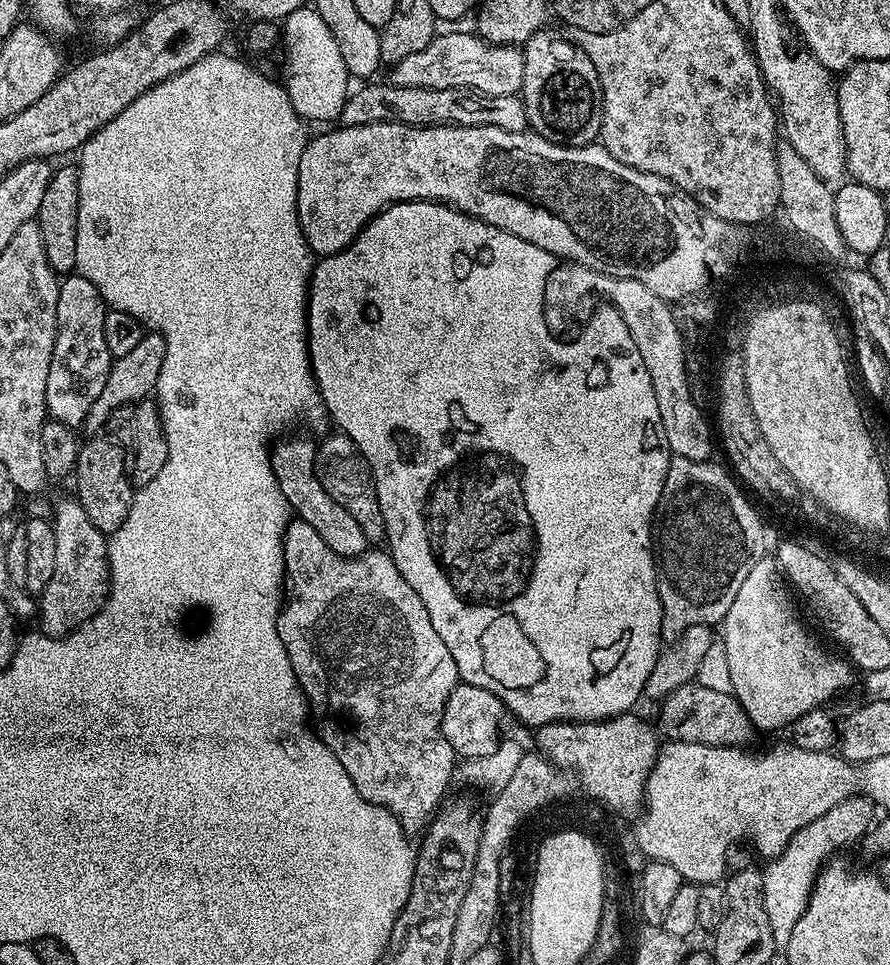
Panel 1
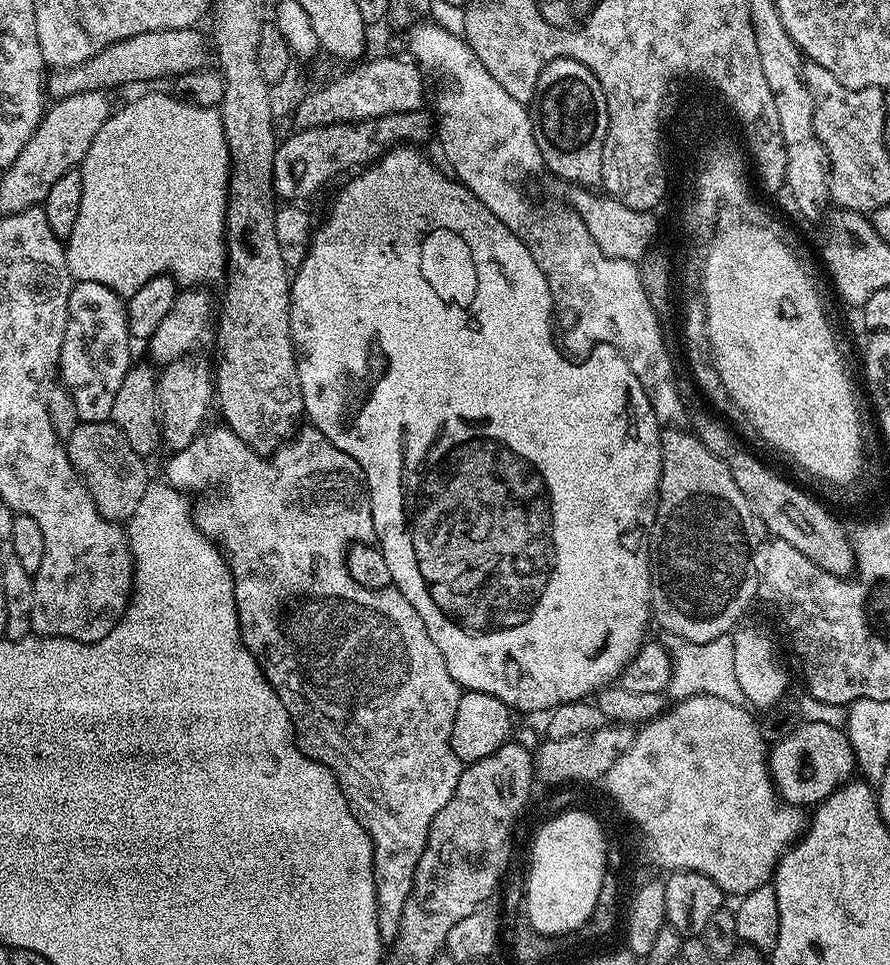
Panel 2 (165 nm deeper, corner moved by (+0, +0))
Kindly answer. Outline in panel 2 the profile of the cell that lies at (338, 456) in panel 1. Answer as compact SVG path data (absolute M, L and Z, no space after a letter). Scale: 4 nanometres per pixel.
M219 426L220 428L212 428L205 431L203 434L196 435L188 445L177 452L171 453L167 458L168 465L165 466L164 472L166 475L167 483L171 484L172 487L183 490L185 493L193 494L192 492L200 492L204 487L207 486L211 480L216 480L216 484L220 487L220 496L216 492L212 492L209 496L204 496L200 501L195 501L194 507L192 508L192 521L196 524L196 529L207 536L209 540L215 542L223 551L226 553L227 559L231 561L232 565L230 568L232 574L232 585L234 586L234 598L236 599L236 614L240 620L240 636L244 639L244 645L252 651L252 655L256 657L256 660L260 664L260 669L264 671L264 679L270 682L270 686L278 694L278 698L282 698L282 706L286 706L288 711L288 718L290 721L290 727L294 733L295 739L298 741L301 748L308 753L312 759L316 760L320 764L324 764L330 769L336 776L337 782L340 783L340 789L342 794L346 798L346 802L350 806L350 810L354 814L356 821L368 831L368 837L372 839L372 865L374 866L374 886L376 887L376 913L378 914L378 930L380 931L381 941L391 942L395 940L398 930L400 929L400 923L402 922L402 910L406 906L406 898L410 894L412 889L412 879L414 878L415 868L418 866L419 859L422 856L423 848L427 844L427 836L430 834L431 823L434 822L435 815L438 814L446 802L450 800L450 796L454 794L454 788L458 783L460 771L462 765L458 754L454 754L454 750L450 746L450 730L454 726L454 710L458 710L458 702L462 695L462 689L459 684L454 682L454 678L450 678L450 670L446 670L446 662L442 658L442 654L438 650L438 646L434 646L434 638L430 638L430 634L426 630L426 626L422 622L422 618L418 618L418 612L414 606L410 605L410 602L406 601L405 596L398 591L394 586L383 588L382 590L366 590L364 587L358 585L354 578L350 578L348 571L345 568L345 558L347 556L347 545L349 542L352 544L370 544L376 540L376 531L374 530L374 514L372 513L372 500L368 496L368 483L364 477L364 471L362 466L358 466L358 462L354 462L354 458L350 458L350 454L346 454L342 450L338 450L338 446L334 446L334 442L330 442L330 438L326 438L326 434L322 434L317 428L311 426L304 426L295 433L294 438L289 439L280 445L279 448L269 457L261 456L256 453L255 450L251 449L246 442L238 438L237 434L234 434L231 429L227 426Z

